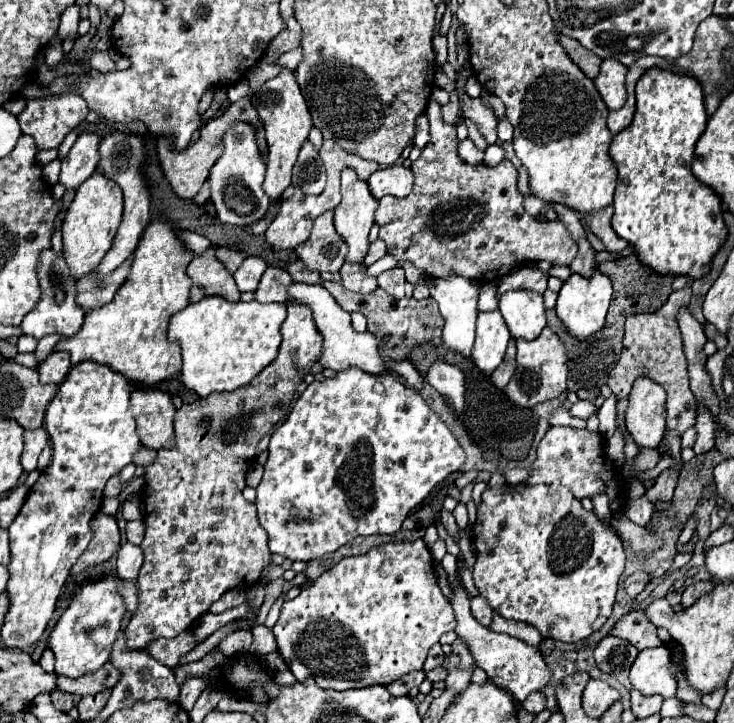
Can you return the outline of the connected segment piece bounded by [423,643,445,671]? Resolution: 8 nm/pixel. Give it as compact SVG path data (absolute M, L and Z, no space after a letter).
M437 643L433 649L429 649L429 657L427 657L427 661L425 661L425 671L431 671L431 669L435 669L435 667L441 667L445 663L445 655L443 655L443 649L441 649L441 645Z

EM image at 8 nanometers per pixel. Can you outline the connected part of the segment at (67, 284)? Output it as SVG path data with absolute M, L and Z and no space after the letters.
M43 249L39 253L39 263L37 263L37 275L39 275L39 285L41 285L41 299L39 303L25 315L21 329L25 335L31 335L35 339L41 339L43 335L59 333L59 335L75 335L81 325L85 311L77 305L75 301L75 289L77 289L77 279L71 275L67 261L63 257L63 251L55 253L53 249Z

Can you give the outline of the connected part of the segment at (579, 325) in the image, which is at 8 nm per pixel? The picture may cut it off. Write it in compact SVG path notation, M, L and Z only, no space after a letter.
M595 271L595 275L591 279L585 279L585 277L577 277L577 275L571 275L561 291L559 291L559 299L557 299L557 305L555 305L555 311L557 311L557 317L561 319L561 323L565 325L565 329L569 331L569 335L577 341L585 341L587 337L595 335L597 331L603 329L605 325L605 315L607 315L607 309L609 309L609 301L611 301L611 281L607 275Z

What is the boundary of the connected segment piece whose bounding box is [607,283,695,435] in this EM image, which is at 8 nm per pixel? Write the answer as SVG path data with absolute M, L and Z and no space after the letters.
M691 283L683 289L671 293L667 303L657 313L645 315L631 315L625 321L625 337L623 337L623 351L619 361L609 373L607 385L615 393L615 397L627 397L633 381L637 377L649 377L657 381L667 393L667 433L685 433L695 423L695 395L689 389L689 375L687 375L687 361L683 357L683 343L681 333L675 321L675 309L689 305L691 299Z

